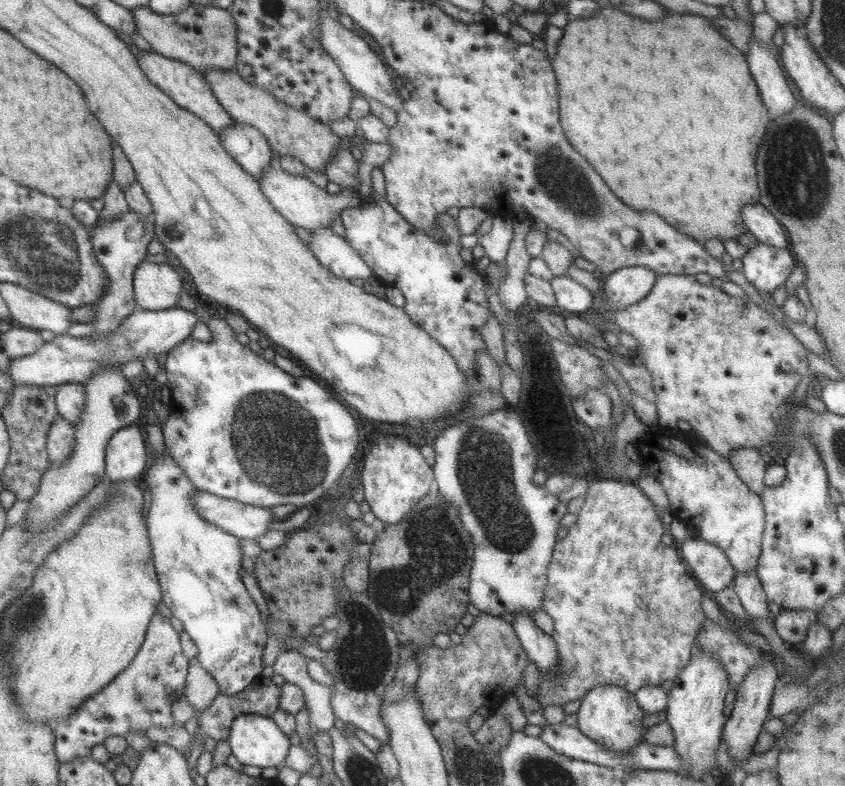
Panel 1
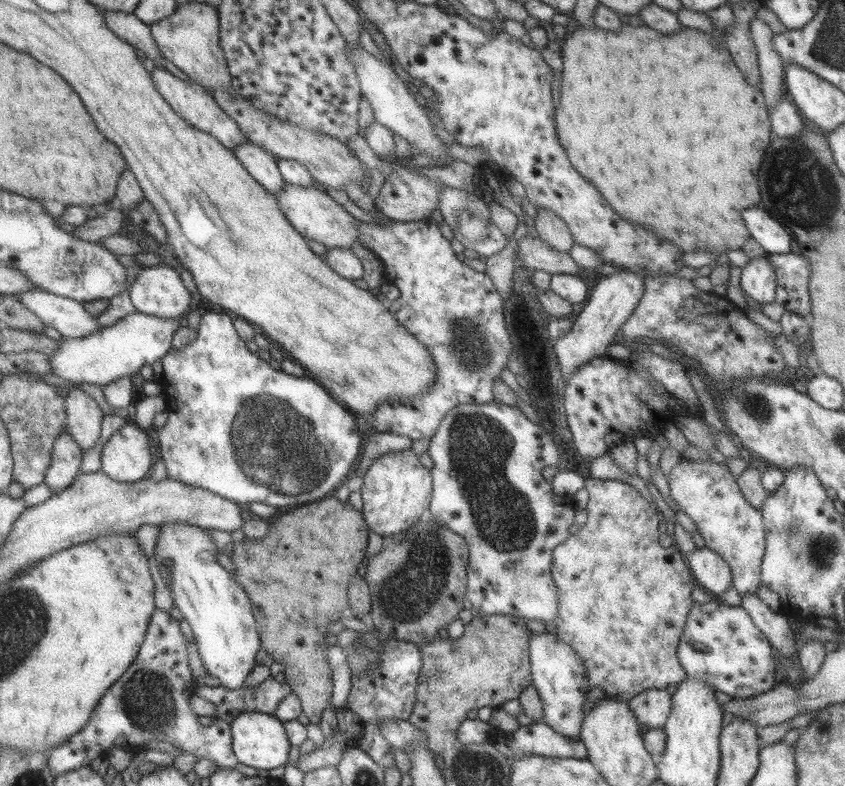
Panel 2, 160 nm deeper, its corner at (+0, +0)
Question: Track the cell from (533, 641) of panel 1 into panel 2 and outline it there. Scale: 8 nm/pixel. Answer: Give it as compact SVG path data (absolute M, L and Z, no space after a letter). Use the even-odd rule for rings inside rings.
M532 634L529 639L530 676L533 689L541 698L542 717L541 722L551 727L565 739L576 740L583 723L583 703L588 693L585 682L585 668L583 661L577 658L577 653L565 641L556 634Z

